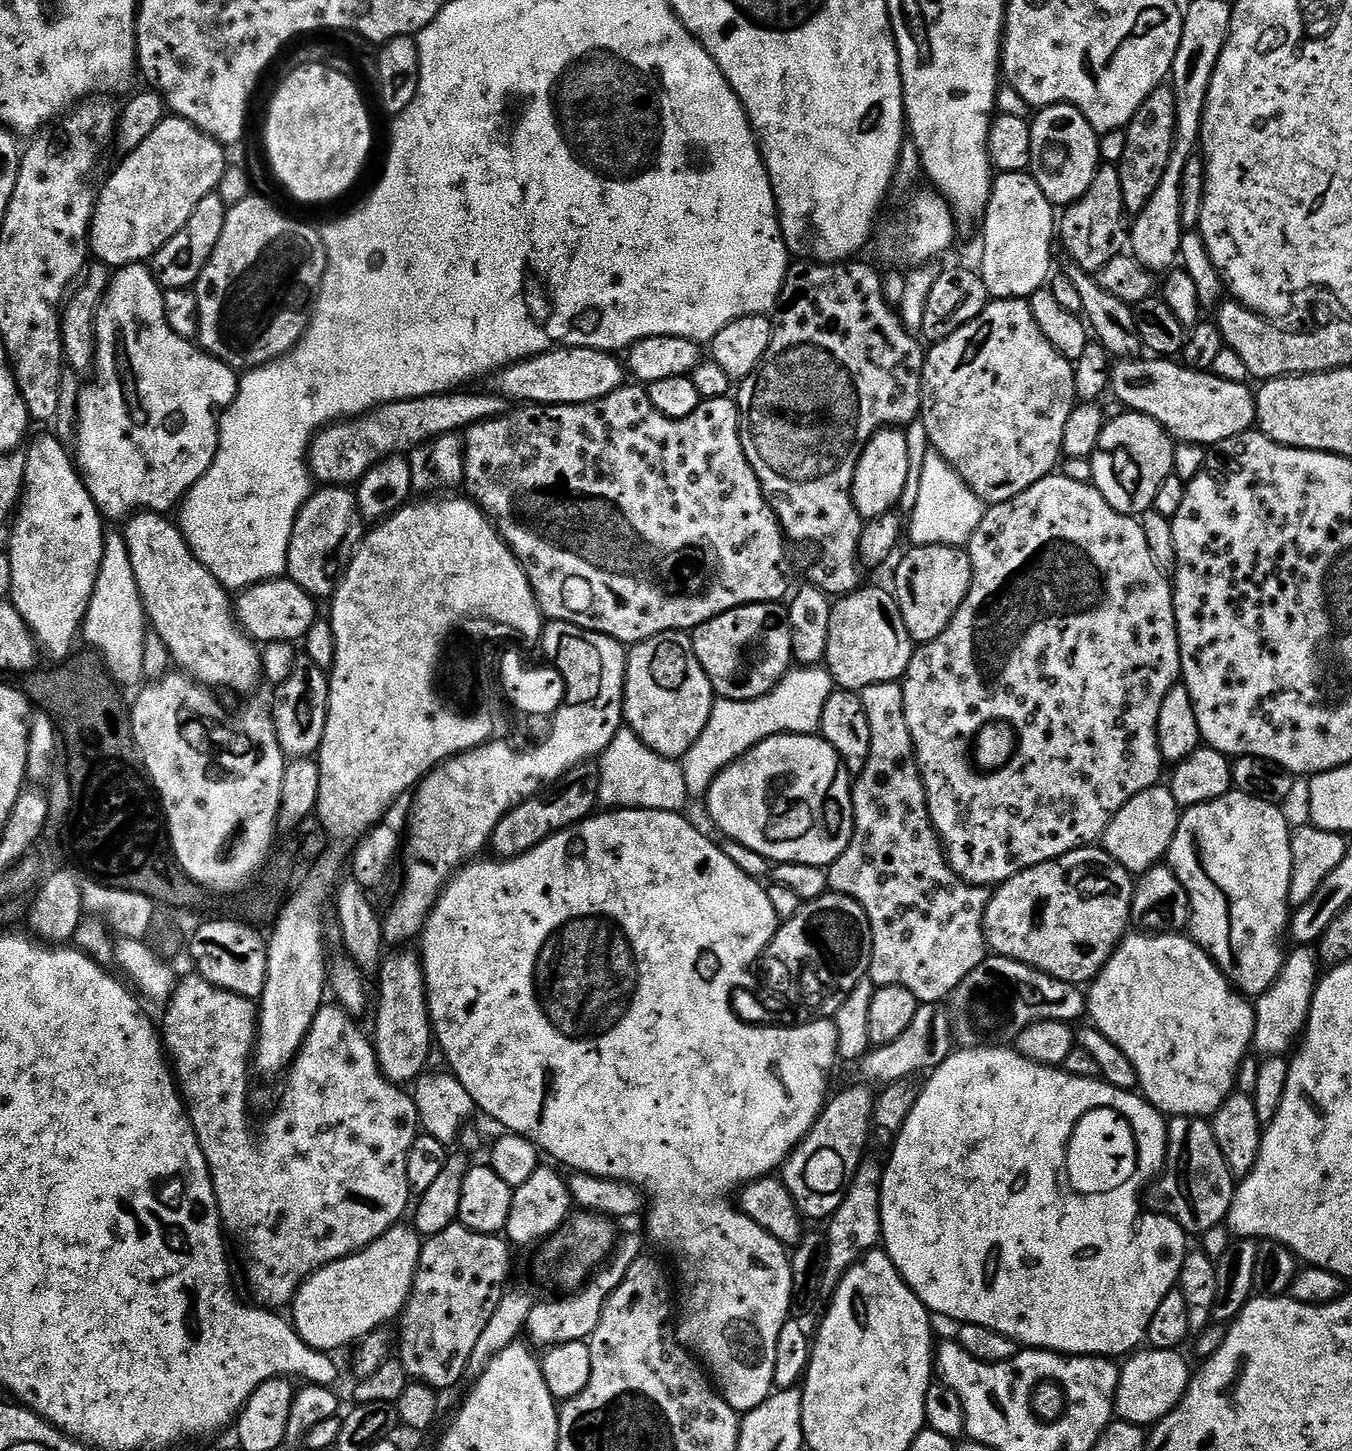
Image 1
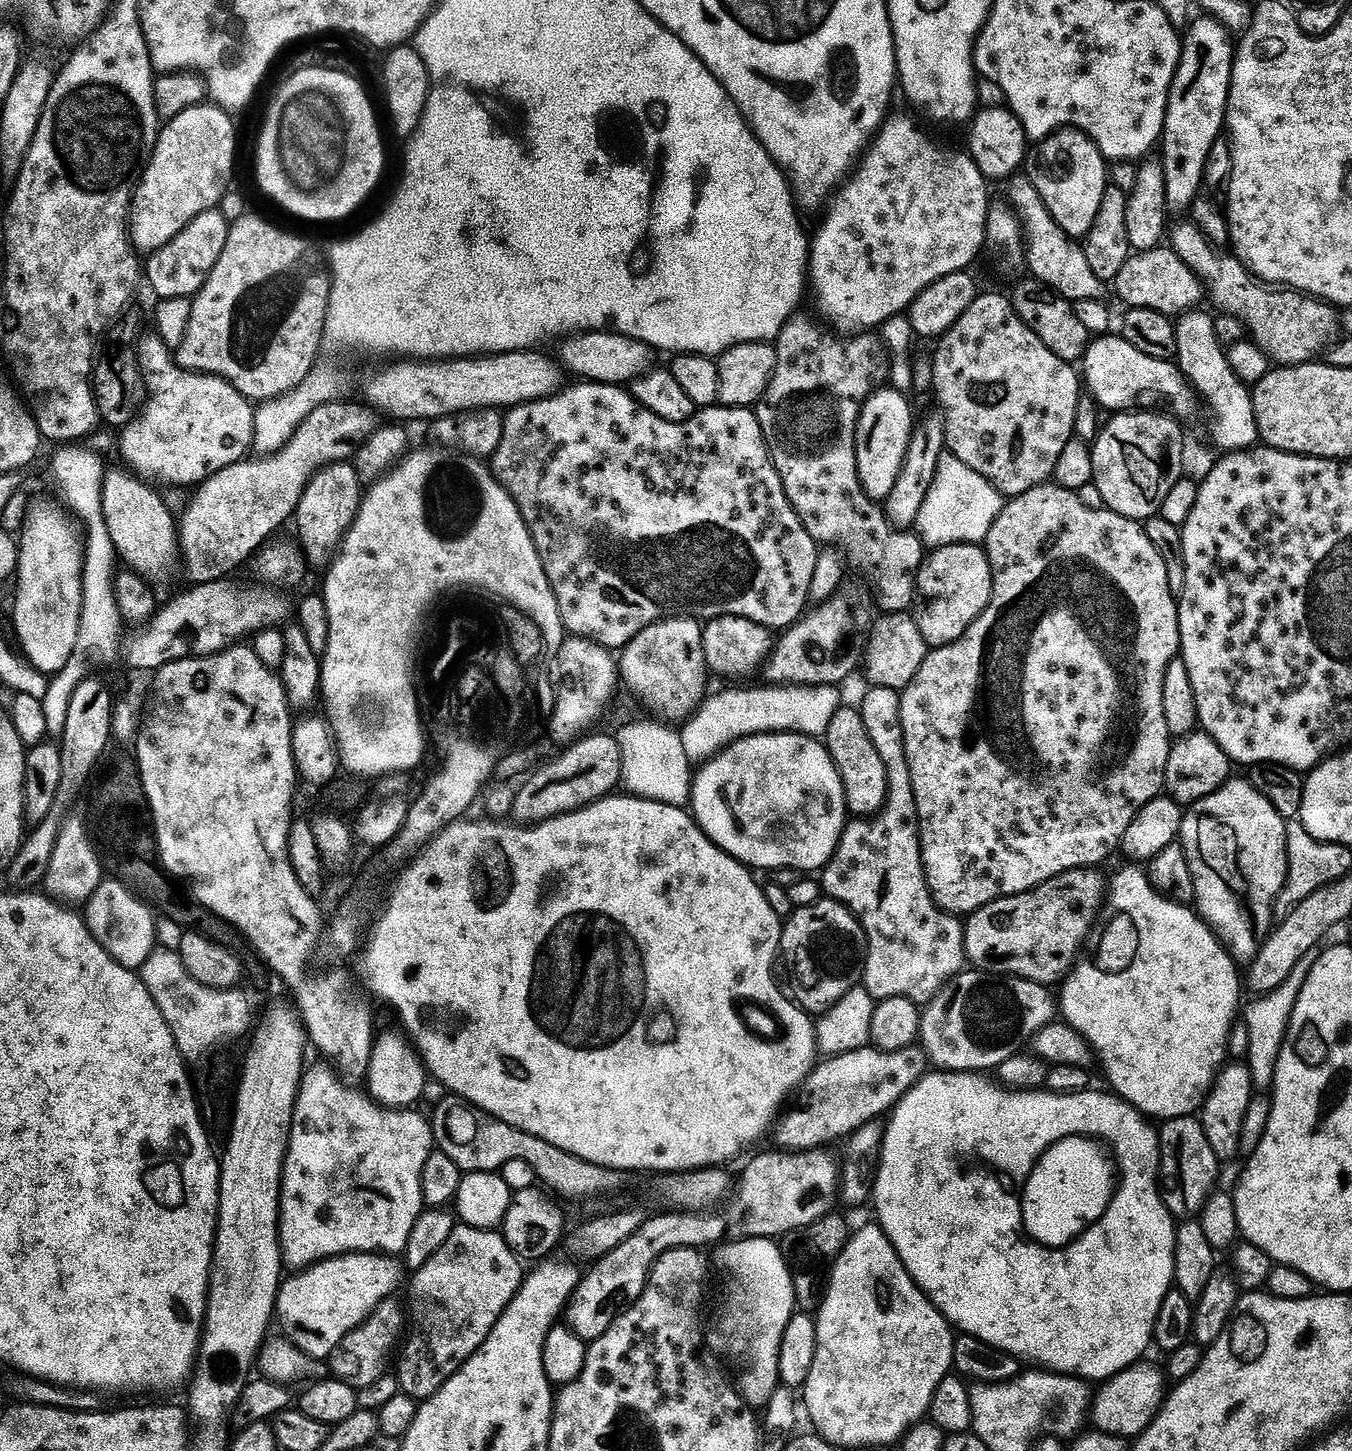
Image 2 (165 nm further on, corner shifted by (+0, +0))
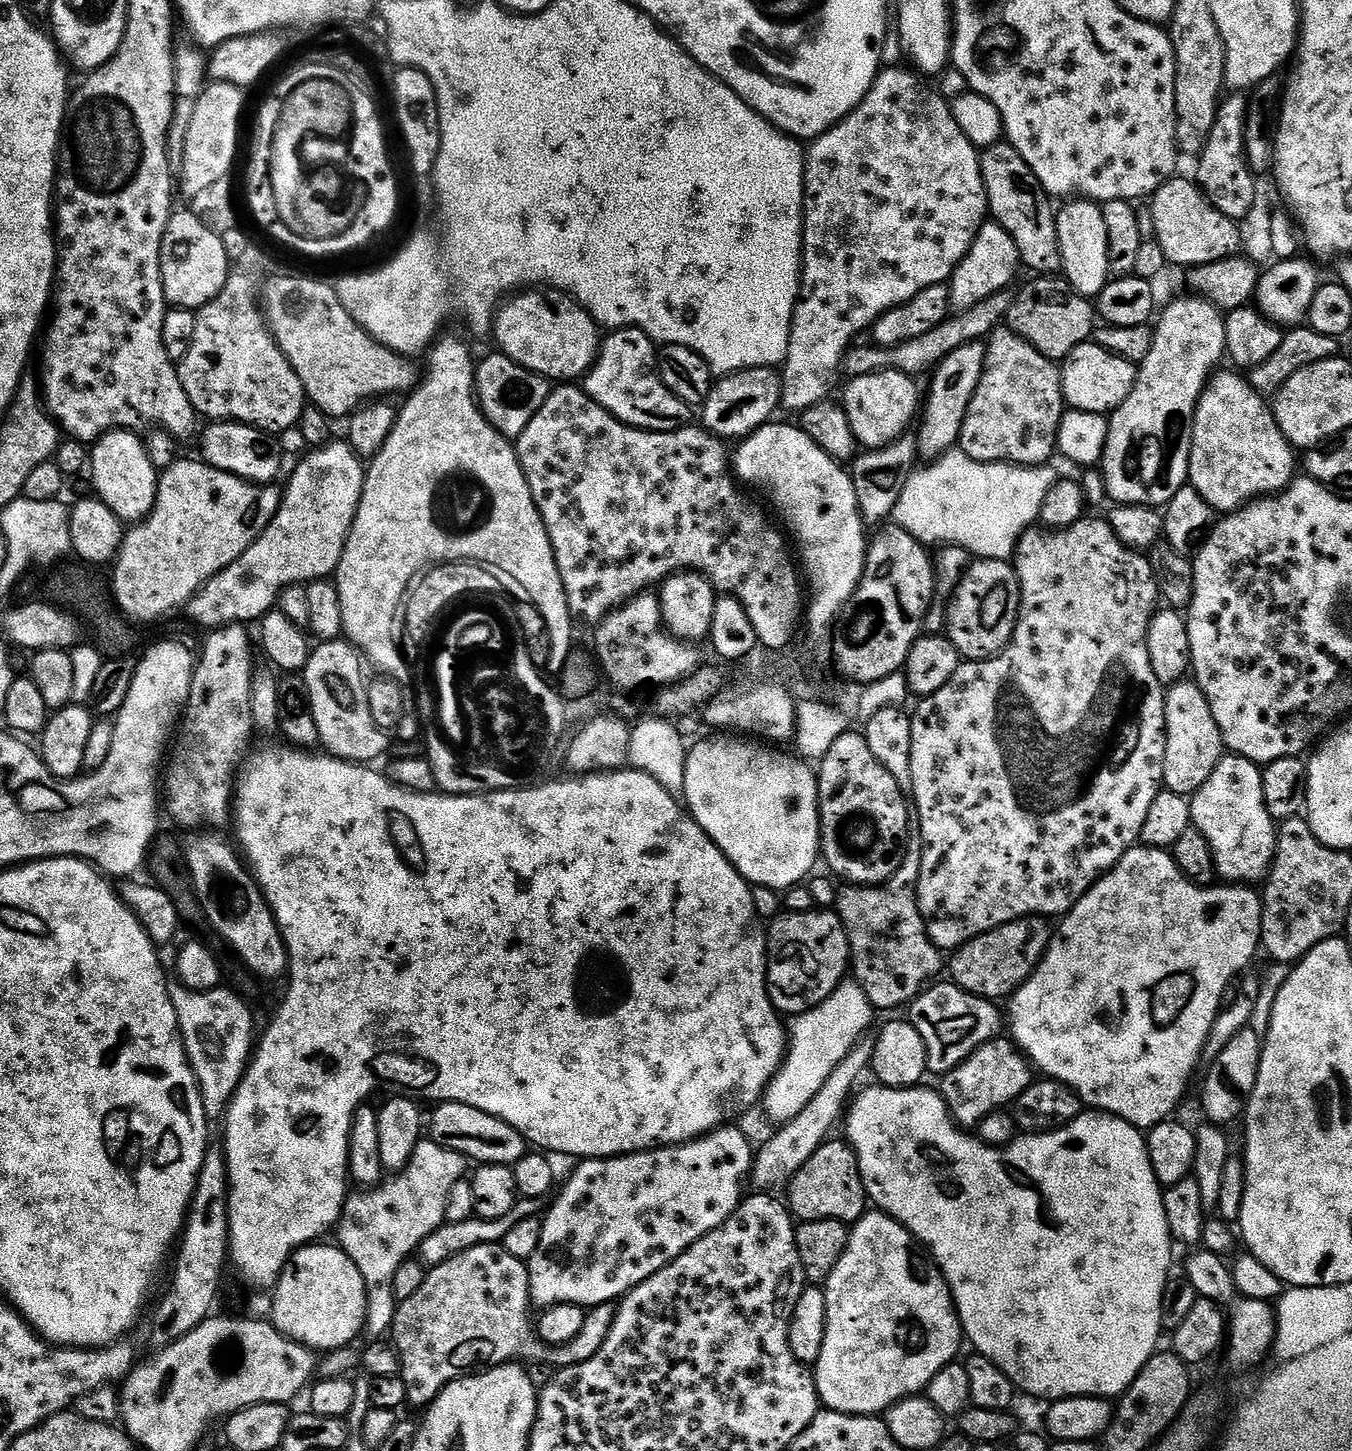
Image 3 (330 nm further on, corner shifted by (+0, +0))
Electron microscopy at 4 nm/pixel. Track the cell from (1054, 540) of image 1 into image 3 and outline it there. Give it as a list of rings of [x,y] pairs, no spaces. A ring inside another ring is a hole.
[[[1083,518],[1074,522],[1068,528],[1058,528],[1055,530],[1045,526],[1029,528],[1027,532],[1020,536],[1020,541],[1016,543],[1014,567],[1016,569],[1016,577],[1020,579],[1020,616],[1016,620],[1016,628],[1012,632],[1012,638],[1008,641],[1008,645],[998,655],[990,657],[989,660],[961,662],[953,677],[936,693],[923,697],[918,703],[920,705],[917,706],[916,712],[913,711],[911,713],[910,782],[912,787],[910,789],[910,800],[914,805],[915,819],[916,816],[920,819],[920,837],[918,837],[920,845],[920,877],[916,883],[916,901],[920,907],[920,913],[928,931],[928,937],[941,950],[958,949],[976,936],[981,936],[998,926],[1006,926],[1010,922],[1021,920],[1027,916],[1063,917],[1091,890],[1093,884],[1105,872],[1109,872],[1131,848],[1137,847],[1140,835],[1142,834],[1142,822],[1146,822],[1146,813],[1149,812],[1154,798],[1158,798],[1158,794],[1164,788],[1164,763],[1166,762],[1166,710],[1164,709],[1164,701],[1166,699],[1166,688],[1165,685],[1158,682],[1158,678],[1154,678],[1154,666],[1150,666],[1150,650],[1148,649],[1148,627],[1152,617],[1158,611],[1158,605],[1161,603],[1162,597],[1160,595],[1160,587],[1156,585],[1156,575],[1152,569],[1151,559],[1143,551],[1129,548],[1125,545],[1107,519],[1089,520],[1089,518]]]

